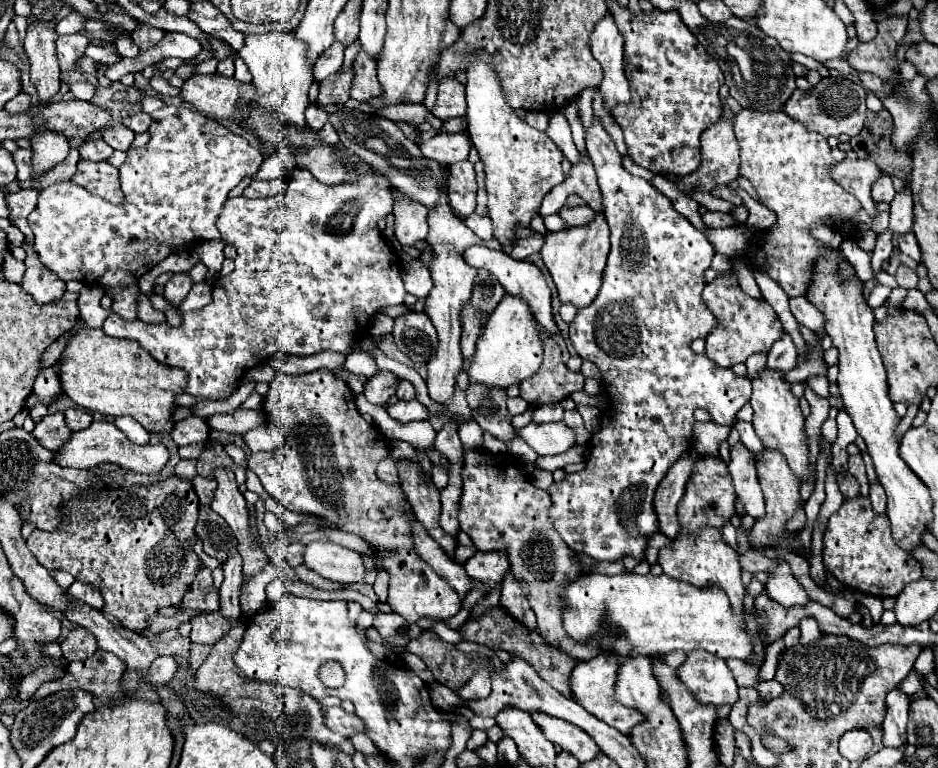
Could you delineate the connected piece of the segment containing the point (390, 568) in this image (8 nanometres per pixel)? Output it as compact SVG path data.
M325 368L301 376L289 376L279 372L275 380L269 384L263 410L265 414L269 414L269 422L273 422L285 436L285 442L279 450L251 454L247 462L247 468L257 474L263 488L287 510L321 516L337 524L341 530L357 534L369 544L373 544L375 564L385 566L385 570L391 576L387 604L393 612L401 614L409 624L415 624L419 618L447 620L455 616L461 610L461 596L447 582L443 582L443 578L439 578L429 564L425 564L415 554L413 540L407 536L411 534L411 524L409 518L403 514L403 508L409 506L403 488L399 484L387 486L375 476L377 462L389 454L389 446L385 436L375 426L369 426L357 412L355 394L347 386L347 382Z

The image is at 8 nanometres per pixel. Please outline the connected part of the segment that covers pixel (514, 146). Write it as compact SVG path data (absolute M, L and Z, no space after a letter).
M483 52L469 56L471 66L467 70L467 132L471 134L473 146L485 164L485 188L487 188L487 210L493 222L493 236L501 244L505 254L511 254L517 244L515 228L529 226L531 218L539 212L541 200L557 184L565 180L561 170L561 150L555 142L527 122L513 114L513 108L505 102L497 74L491 70L489 58Z

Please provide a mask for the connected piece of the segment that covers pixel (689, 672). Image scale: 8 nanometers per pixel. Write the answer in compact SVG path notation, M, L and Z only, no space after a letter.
M693 650L677 670L679 680L691 688L693 696L703 704L735 704L739 700L737 682L725 660L713 654Z

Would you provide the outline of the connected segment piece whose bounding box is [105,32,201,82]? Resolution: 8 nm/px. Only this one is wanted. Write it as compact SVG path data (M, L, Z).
M171 32L171 34L165 34L163 40L159 44L155 44L155 46L151 46L149 50L141 50L137 54L137 58L121 58L117 64L107 66L105 76L115 82L125 74L141 72L147 66L153 66L153 64L161 62L163 58L193 60L199 52L201 52L201 44L195 38L191 38L187 34Z

